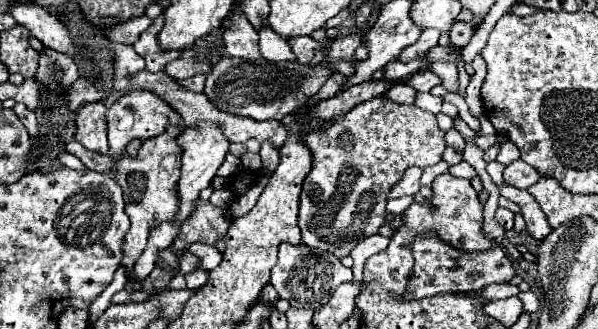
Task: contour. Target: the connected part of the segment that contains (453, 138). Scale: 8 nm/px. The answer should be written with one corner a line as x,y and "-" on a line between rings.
452,127
445,134
445,140
448,145
454,146
457,150
460,150
461,153
464,151
465,141
458,130

